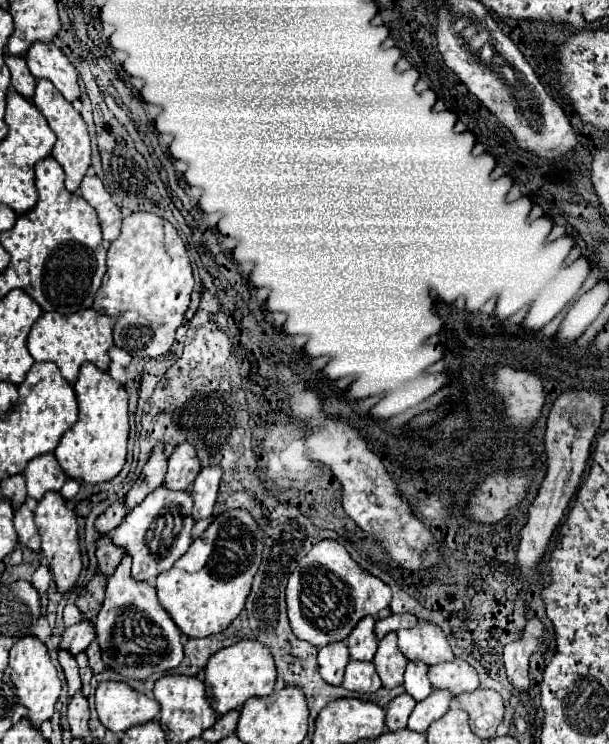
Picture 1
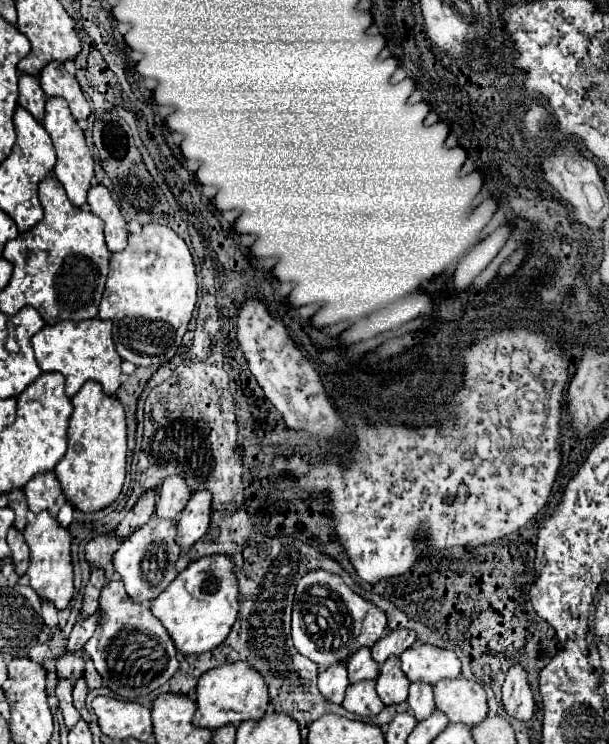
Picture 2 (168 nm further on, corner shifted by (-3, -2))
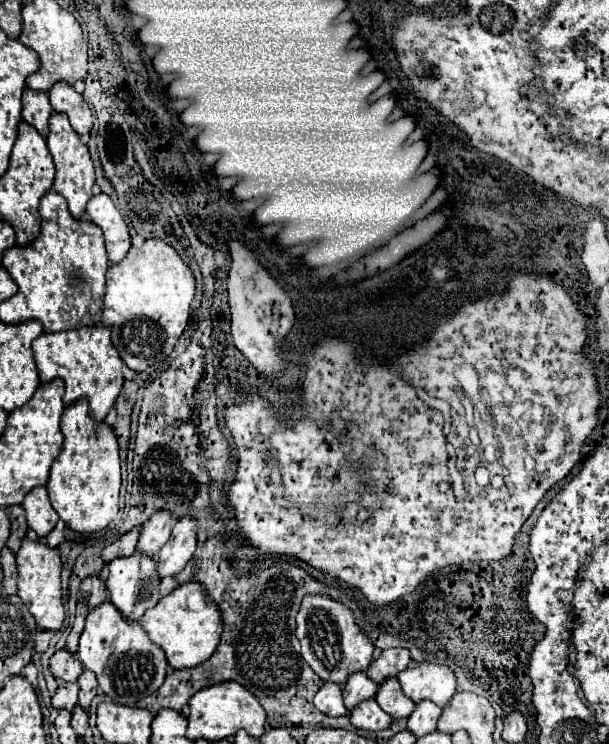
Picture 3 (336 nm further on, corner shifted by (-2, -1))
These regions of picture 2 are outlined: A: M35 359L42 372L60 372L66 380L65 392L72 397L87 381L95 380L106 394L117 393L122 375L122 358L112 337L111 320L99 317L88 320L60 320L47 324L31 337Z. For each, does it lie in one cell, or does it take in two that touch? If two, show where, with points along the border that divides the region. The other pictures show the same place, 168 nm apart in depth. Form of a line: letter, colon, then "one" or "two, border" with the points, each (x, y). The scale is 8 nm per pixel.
A: one

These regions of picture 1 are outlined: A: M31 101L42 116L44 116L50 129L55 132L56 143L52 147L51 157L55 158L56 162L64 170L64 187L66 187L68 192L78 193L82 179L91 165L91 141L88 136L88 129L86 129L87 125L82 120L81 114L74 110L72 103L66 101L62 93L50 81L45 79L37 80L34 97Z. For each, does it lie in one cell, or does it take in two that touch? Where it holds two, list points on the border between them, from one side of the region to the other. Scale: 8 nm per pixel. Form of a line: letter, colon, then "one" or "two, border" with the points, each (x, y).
A: one

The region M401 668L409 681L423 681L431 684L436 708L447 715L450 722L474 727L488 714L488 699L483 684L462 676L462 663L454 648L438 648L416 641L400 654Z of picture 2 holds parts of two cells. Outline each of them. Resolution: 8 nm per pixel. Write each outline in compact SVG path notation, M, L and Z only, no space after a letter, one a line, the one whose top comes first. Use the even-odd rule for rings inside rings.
M416 641L410 648L400 654L401 668L409 681L423 681L427 684L437 684L439 680L454 679L462 675L462 663L454 648L438 648L431 644Z
M462 675L439 680L432 685L436 708L447 715L450 722L474 727L488 714L488 699L483 684Z

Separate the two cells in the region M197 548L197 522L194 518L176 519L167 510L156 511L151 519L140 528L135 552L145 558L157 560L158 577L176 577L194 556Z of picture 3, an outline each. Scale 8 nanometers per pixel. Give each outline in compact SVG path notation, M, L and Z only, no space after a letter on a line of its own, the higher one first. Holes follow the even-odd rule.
M167 510L156 511L151 519L141 526L135 552L145 558L157 560L162 546L170 539L176 520Z
M180 518L173 525L170 539L157 557L158 577L176 577L194 556L197 548L197 522L194 518Z

